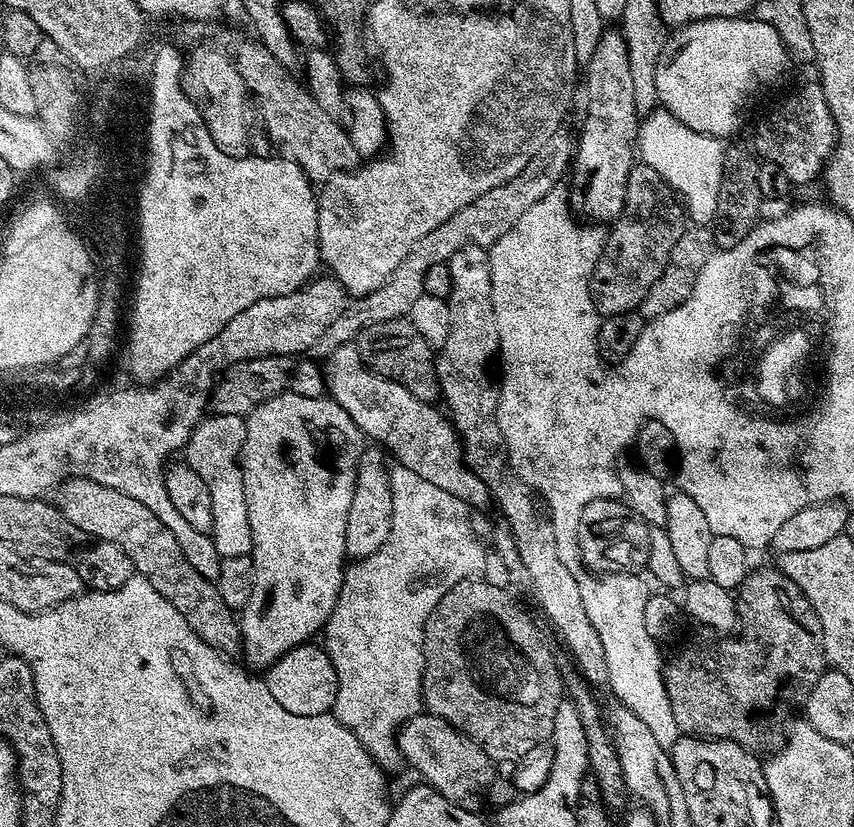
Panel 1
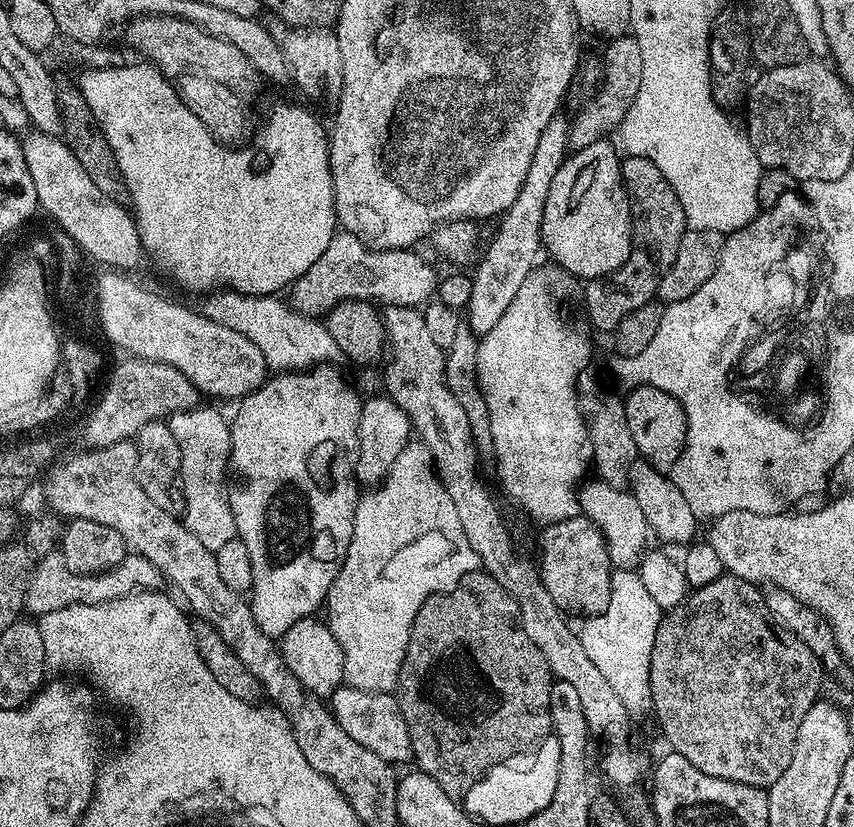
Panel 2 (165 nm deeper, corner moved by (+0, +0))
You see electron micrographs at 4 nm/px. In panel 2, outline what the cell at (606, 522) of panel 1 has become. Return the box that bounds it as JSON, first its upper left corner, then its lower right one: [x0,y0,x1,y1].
[536,514,614,618]

